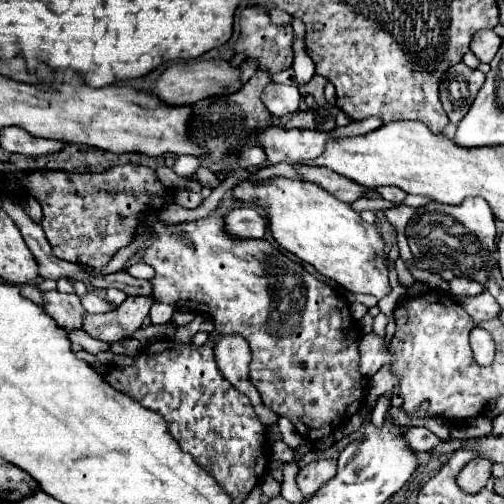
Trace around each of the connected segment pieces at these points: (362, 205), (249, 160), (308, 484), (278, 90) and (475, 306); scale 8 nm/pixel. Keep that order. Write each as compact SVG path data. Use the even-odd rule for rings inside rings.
M366 197L359 198L351 204L354 211L361 213L362 211L369 210L376 212L377 210L386 210L389 208L397 207L398 205L393 204L392 202L378 198L378 199L369 199Z
M256 145L256 147L250 147L248 151L244 151L244 153L242 153L240 165L242 165L244 169L248 169L248 167L256 167L256 165L264 163L264 159L266 159L266 153L264 153L264 149Z
M318 459L310 465L304 465L296 475L298 489L304 497L310 497L320 485L324 485L324 481L332 479L332 473L336 473L336 461L332 459Z
M270 83L262 93L262 101L274 117L288 117L298 111L300 93L298 93L296 85L288 87L288 85Z
M484 291L484 293L476 295L476 297L468 297L468 299L464 299L464 303L460 301L460 305L466 309L466 313L476 323L488 321L488 319L496 319L500 315L500 309L502 309L488 291Z

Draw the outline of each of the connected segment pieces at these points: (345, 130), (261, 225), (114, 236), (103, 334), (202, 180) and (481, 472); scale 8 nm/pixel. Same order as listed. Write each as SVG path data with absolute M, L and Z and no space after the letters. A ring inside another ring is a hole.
M366 119L366 121L362 121L362 123L350 123L350 125L346 125L346 127L336 127L336 129L332 129L330 133L334 135L334 137L354 137L354 135L364 135L364 133L370 133L370 131L374 131L376 127L380 127L380 119Z
M238 207L226 215L226 231L234 237L262 239L266 233L266 217L256 207Z
M118 165L100 175L36 171L28 173L20 187L42 205L44 219L40 225L52 245L52 253L58 259L94 269L104 267L118 249L132 241L138 221L148 209L148 195L168 191L152 169L140 165Z
M128 297L118 309L108 313L86 313L82 319L82 329L100 341L114 343L130 337L150 313L152 297Z
M198 167L196 169L196 173L192 175L202 187L210 187L210 189L214 189L214 187L218 187L220 185L220 181L218 181L218 177L210 171L210 169L206 169L206 167Z
M474 457L458 475L458 485L466 493L476 493L486 487L488 479L492 477L492 461L488 457Z

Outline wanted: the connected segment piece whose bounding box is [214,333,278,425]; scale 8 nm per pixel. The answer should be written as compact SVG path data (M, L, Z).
M236 333L218 335L216 343L214 343L214 355L216 355L216 363L218 363L218 369L222 371L222 375L230 381L230 385L234 389L238 389L240 393L244 393L252 401L252 405L254 405L256 413L260 415L260 419L264 421L264 425L276 423L278 415L262 405L260 393L250 383L250 377L248 377L248 361L250 361L248 341Z

